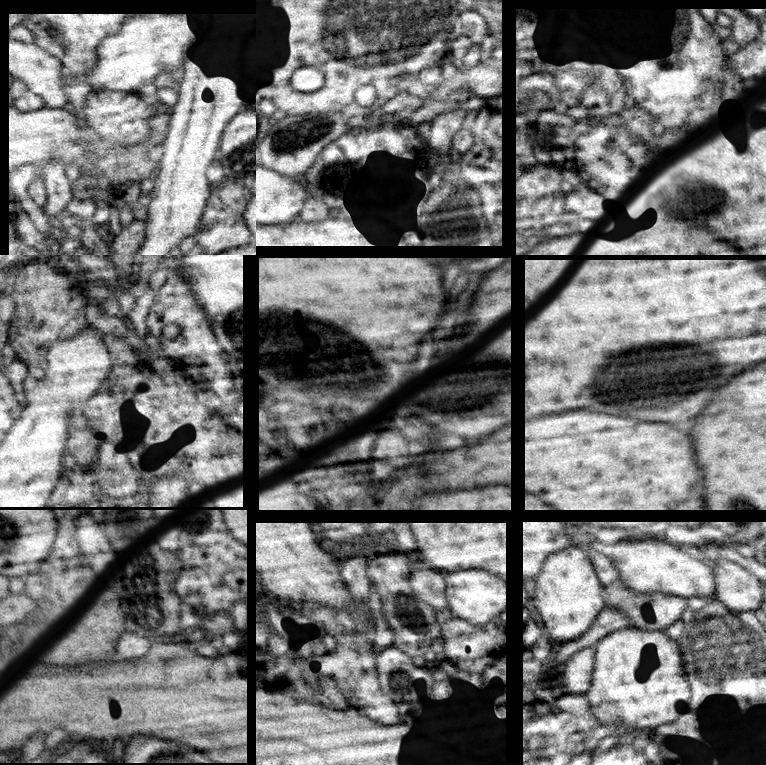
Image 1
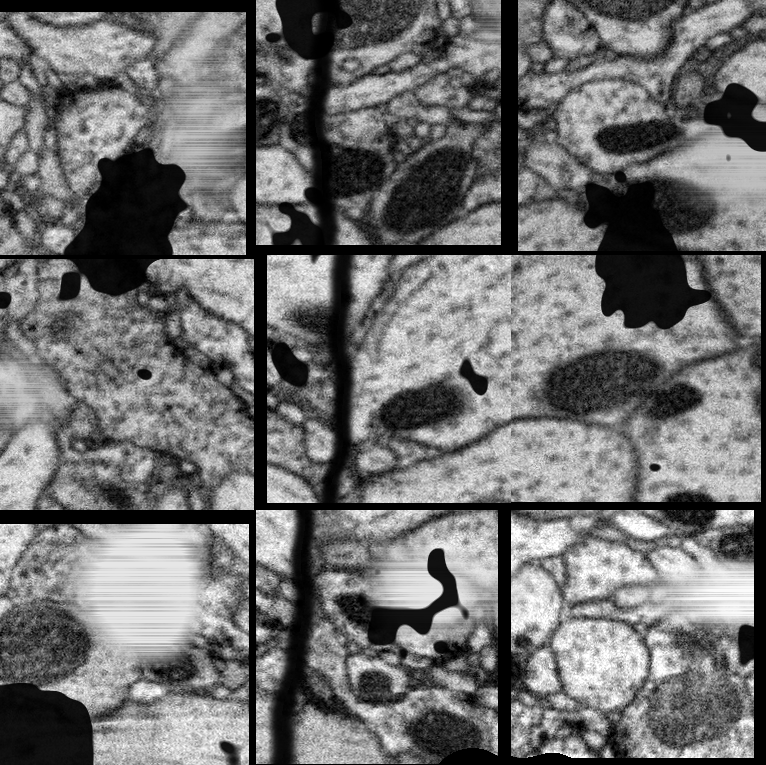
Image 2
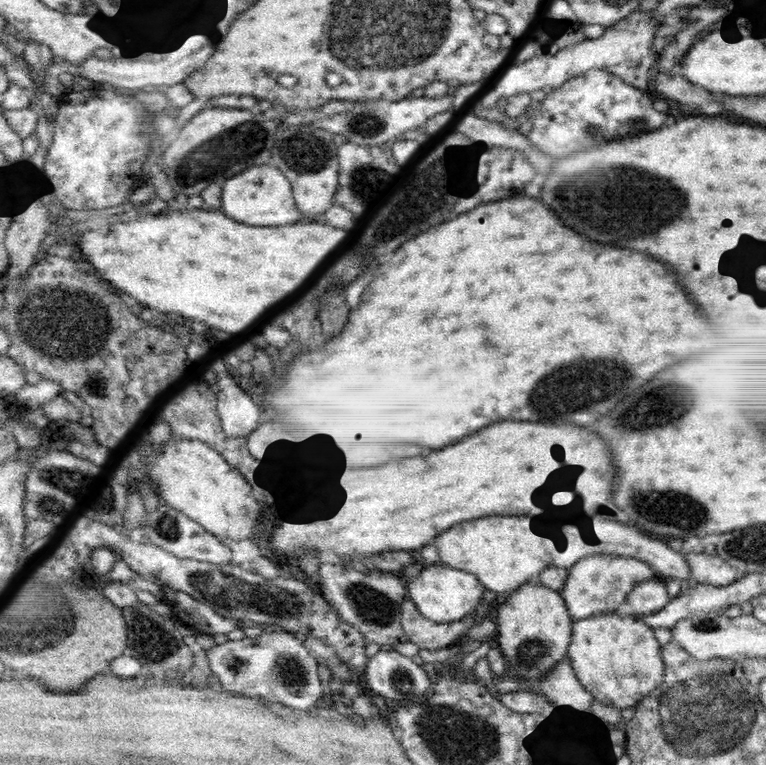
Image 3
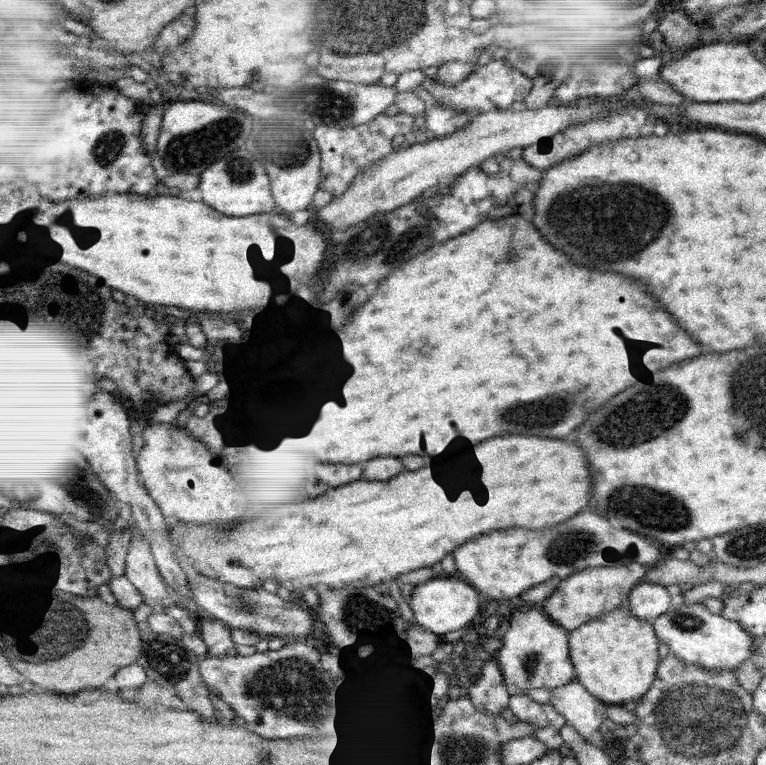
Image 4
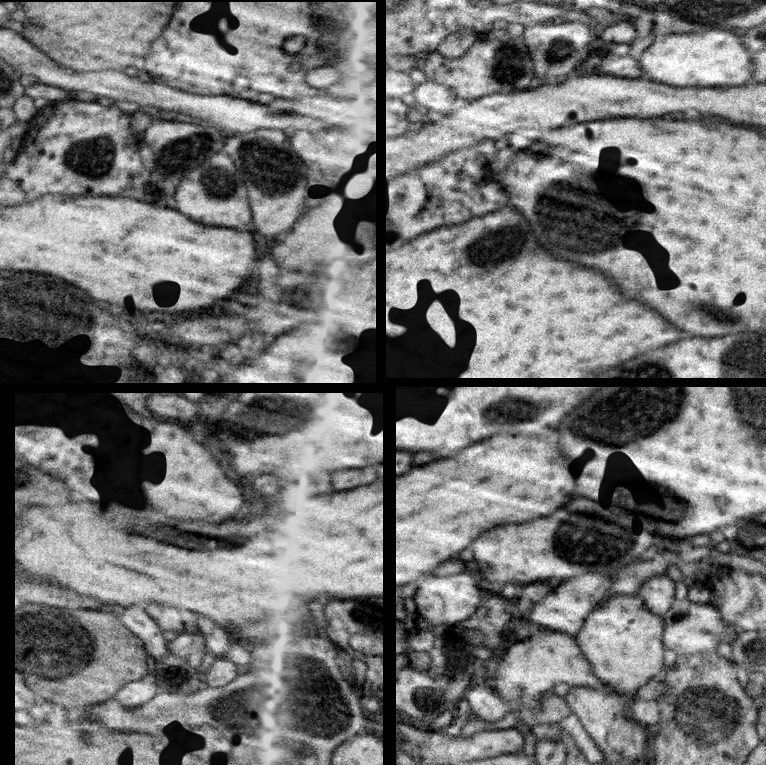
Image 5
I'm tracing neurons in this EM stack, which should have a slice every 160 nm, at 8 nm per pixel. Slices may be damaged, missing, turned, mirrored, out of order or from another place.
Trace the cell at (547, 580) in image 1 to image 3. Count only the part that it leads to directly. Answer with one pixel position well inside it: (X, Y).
(535, 630)

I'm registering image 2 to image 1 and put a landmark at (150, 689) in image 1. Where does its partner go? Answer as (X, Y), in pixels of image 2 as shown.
(170, 729)

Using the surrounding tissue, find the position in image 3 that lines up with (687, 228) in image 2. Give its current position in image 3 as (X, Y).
(679, 222)

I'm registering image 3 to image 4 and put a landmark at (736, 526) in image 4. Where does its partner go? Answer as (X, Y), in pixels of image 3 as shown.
(732, 522)

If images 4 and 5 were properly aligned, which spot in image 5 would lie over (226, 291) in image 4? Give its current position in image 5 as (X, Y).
(217, 302)

